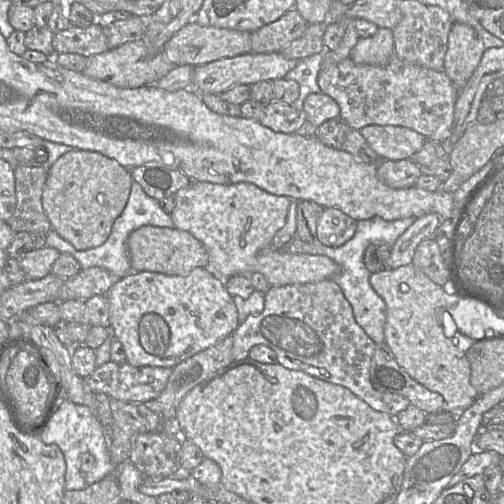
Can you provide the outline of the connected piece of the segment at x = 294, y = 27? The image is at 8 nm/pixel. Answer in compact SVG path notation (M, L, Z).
M296 8L251 33L251 51L258 54L280 52L293 40L303 36L308 23Z

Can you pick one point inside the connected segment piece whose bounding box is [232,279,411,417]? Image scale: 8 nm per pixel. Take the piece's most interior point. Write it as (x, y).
(311, 327)

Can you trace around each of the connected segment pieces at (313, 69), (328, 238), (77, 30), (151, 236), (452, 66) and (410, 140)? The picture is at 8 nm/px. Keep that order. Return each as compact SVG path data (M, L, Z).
M323 52L315 53L300 60L286 75L286 79L294 80L299 84L299 97L291 105L302 115L305 98L311 93L322 92L318 85L318 74L321 69Z
M324 208L316 226L317 240L330 247L339 247L355 234L357 221L337 208Z
M93 22L86 27L70 25L66 30L54 33L55 52L76 53L88 58L107 51L109 46L103 23Z
M145 225L131 232L127 240L132 271L151 271L167 275L186 275L197 267L208 267L205 246L191 233L176 227Z
M459 22L452 23L444 57L444 72L458 90L466 85L484 51L483 40L474 28Z
M368 125L359 132L383 160L411 159L427 141L422 134L403 126Z

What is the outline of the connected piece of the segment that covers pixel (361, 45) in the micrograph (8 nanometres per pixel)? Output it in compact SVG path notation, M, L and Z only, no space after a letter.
M379 28L373 36L359 38L349 57L358 65L385 66L394 55L393 31Z

